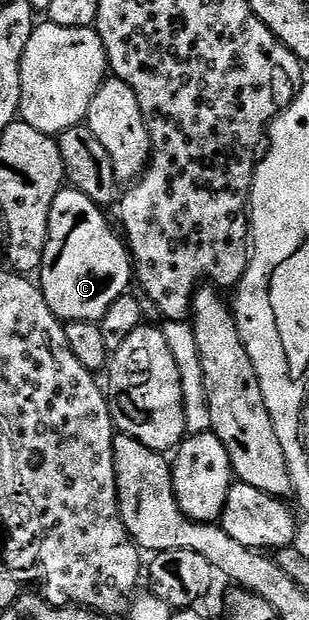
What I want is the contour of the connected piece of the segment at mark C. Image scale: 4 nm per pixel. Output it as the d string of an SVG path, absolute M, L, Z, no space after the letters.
M63 188L52 204L48 244L40 255L40 285L48 308L63 323L99 323L114 301L131 289L132 255L127 243L114 235L102 214L103 207L73 188Z

